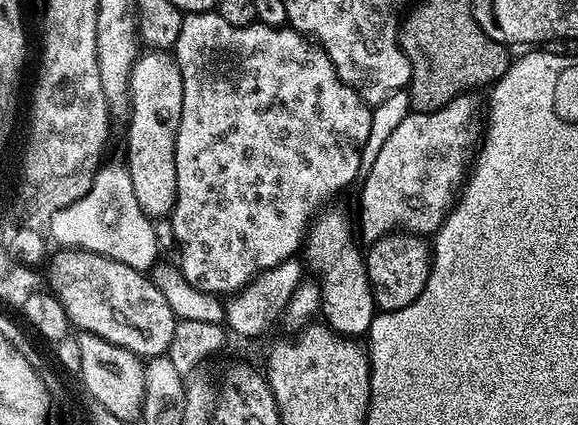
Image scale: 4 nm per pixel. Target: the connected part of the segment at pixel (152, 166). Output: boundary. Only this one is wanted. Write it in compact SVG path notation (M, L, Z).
M146 50L134 61L130 71L130 129L126 132L124 163L136 190L136 200L151 218L169 217L176 194L176 134L184 102L180 66L166 50Z

